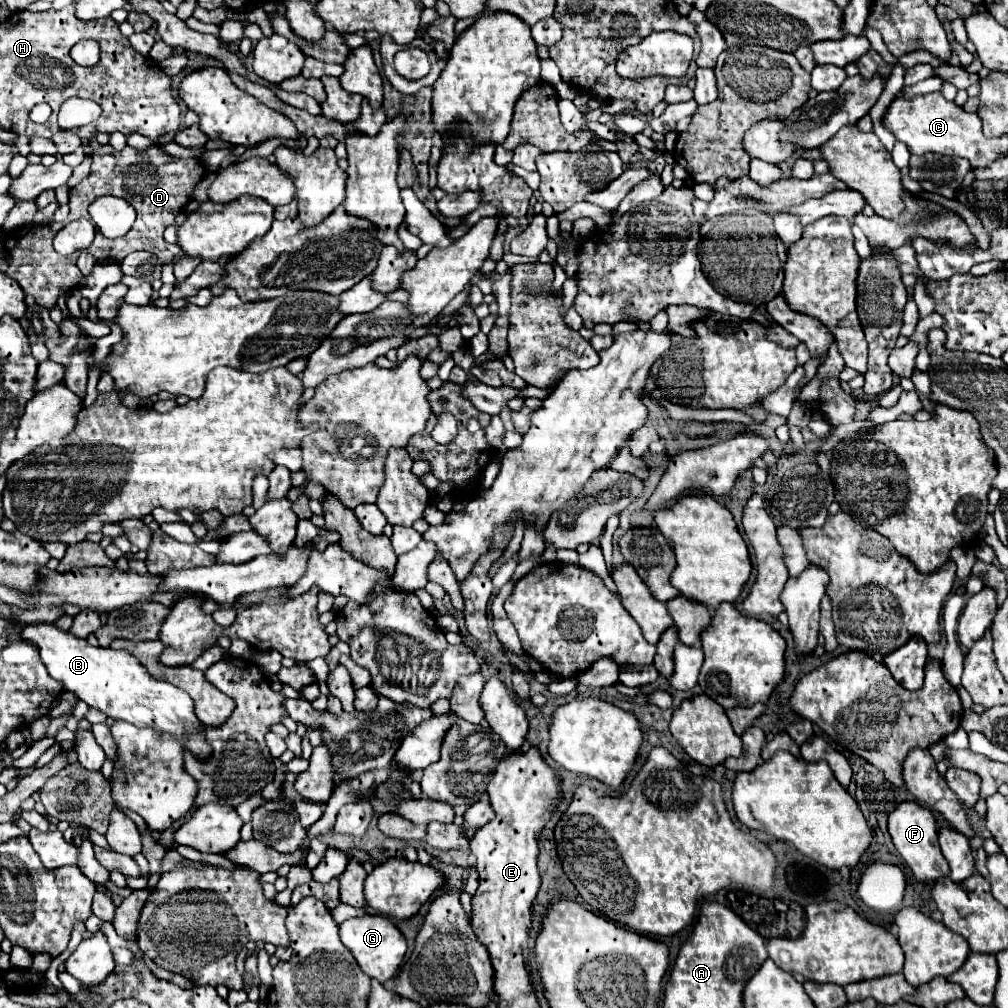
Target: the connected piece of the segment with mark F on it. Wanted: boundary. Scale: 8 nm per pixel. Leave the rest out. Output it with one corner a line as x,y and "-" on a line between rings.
918,802
898,804
888,816
888,832
892,836
892,842
898,850
898,854
906,860
912,874
920,882
936,882
938,878
944,878
944,876
950,874
950,866
946,862
946,858
942,856
940,846
938,846
936,820
934,820
934,814
928,808
920,806

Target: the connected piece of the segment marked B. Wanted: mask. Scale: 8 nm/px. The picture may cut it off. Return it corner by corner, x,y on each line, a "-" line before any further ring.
54,622
22,624
20,636
40,648
48,674
54,680
60,680
68,692
76,694
88,706
102,710
114,720
126,720
138,728
152,726
156,732
170,732
178,736
182,746
198,758
206,758
210,754
210,746
202,734
202,722
194,716
192,698
170,682
154,678
128,650
112,650
102,646
94,648
88,640
60,630

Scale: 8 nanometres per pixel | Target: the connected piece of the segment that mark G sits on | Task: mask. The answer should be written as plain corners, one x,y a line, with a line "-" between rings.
364,914
360,918
344,920
340,924
340,938
342,938
342,944
354,954
358,966
370,978
376,978
382,984
398,972
398,968
400,968
400,964
404,960
404,954
406,954
406,938
382,914

